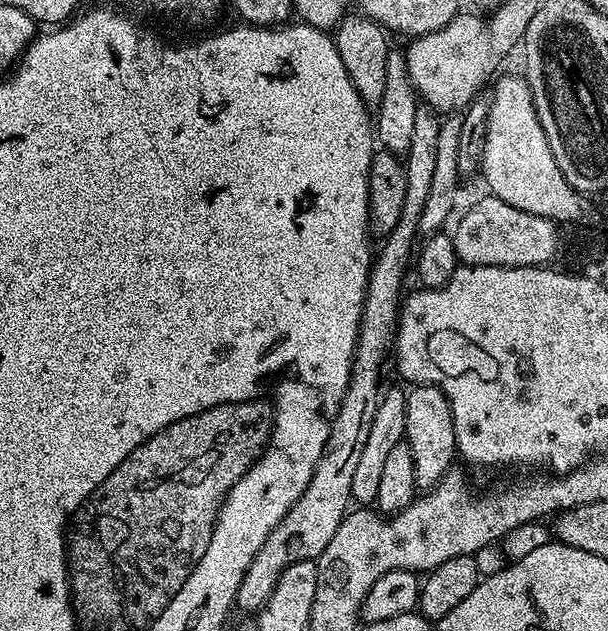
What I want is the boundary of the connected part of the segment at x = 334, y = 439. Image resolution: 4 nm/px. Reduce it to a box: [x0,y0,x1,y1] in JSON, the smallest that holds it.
[235,107,442,614]

